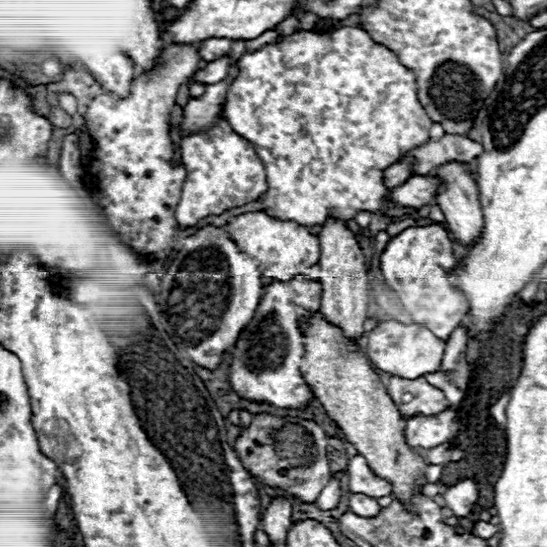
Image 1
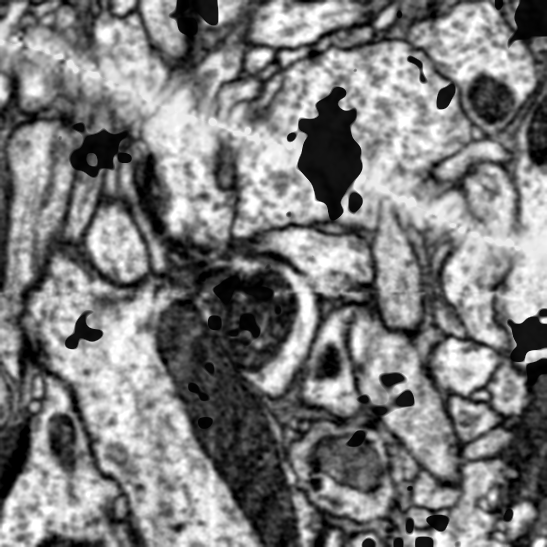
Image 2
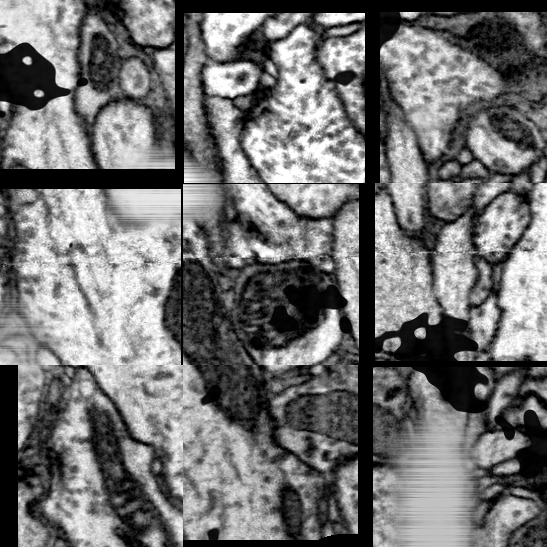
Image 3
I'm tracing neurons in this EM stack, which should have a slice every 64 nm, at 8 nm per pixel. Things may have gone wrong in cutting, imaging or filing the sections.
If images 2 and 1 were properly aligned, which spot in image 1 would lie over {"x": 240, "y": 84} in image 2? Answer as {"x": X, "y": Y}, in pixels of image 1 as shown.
{"x": 201, "y": 71}

